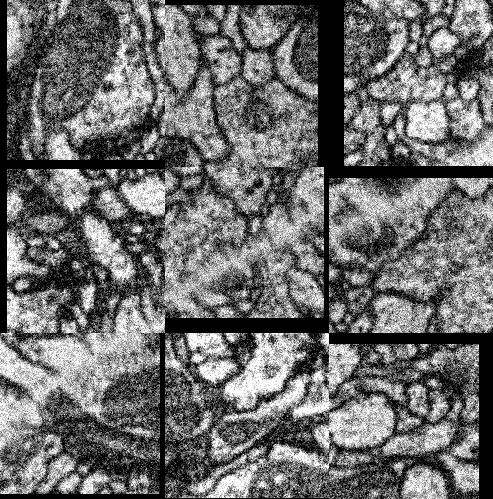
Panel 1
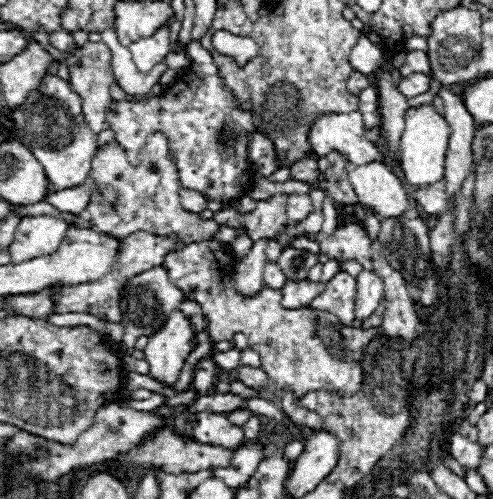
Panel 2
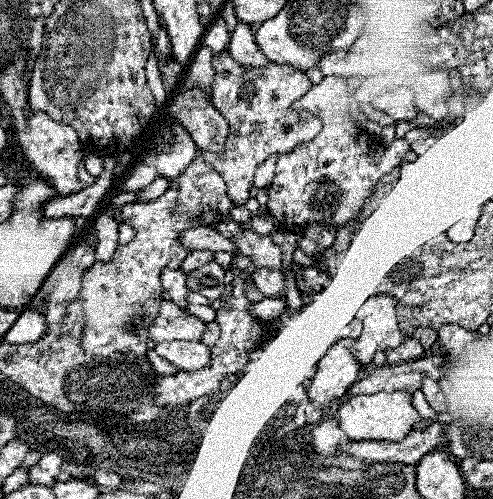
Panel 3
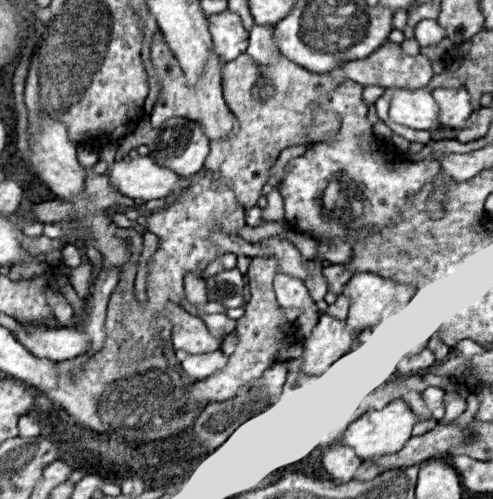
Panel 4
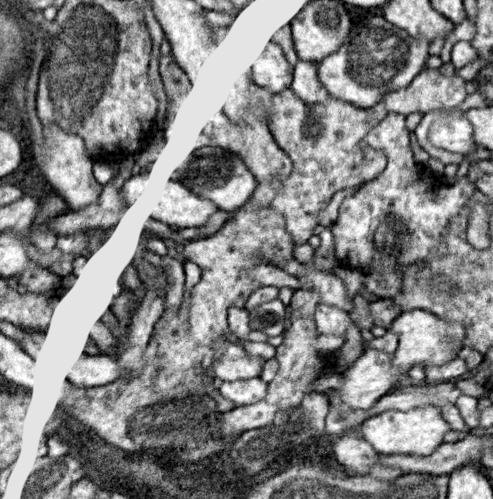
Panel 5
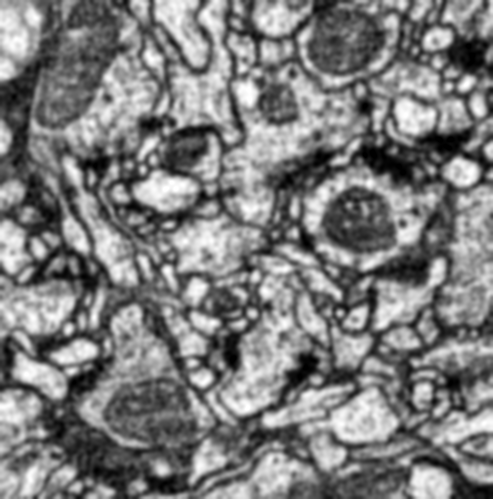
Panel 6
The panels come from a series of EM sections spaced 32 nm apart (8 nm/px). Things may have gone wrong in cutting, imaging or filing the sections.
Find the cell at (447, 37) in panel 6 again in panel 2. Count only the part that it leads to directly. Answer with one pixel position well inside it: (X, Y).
(65, 41)

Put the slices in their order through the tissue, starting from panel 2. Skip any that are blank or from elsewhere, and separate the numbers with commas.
2, 3, 5, 4, 1, 6

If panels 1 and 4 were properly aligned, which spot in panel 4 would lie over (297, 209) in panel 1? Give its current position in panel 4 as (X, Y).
(292, 196)

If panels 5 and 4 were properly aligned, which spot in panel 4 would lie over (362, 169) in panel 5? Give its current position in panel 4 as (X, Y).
(311, 130)

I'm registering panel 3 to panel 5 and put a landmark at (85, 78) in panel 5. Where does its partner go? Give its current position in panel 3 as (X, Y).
(81, 72)

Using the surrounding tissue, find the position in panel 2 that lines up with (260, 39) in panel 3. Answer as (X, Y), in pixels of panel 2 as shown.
(61, 182)

